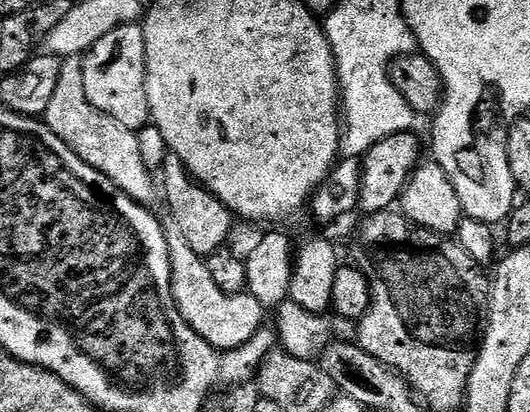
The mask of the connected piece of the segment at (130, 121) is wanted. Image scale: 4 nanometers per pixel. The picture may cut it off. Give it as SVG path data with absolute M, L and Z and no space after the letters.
M139 23L129 24L127 28L100 40L92 47L92 51L83 57L82 67L86 98L90 98L98 111L114 118L114 122L126 126L134 133L149 127L152 107L146 90L146 42L143 27Z

